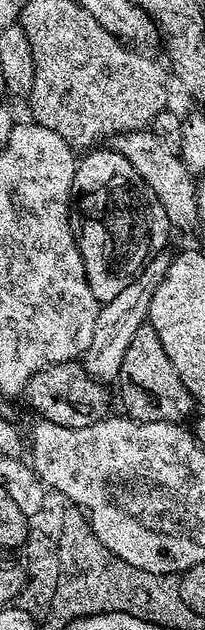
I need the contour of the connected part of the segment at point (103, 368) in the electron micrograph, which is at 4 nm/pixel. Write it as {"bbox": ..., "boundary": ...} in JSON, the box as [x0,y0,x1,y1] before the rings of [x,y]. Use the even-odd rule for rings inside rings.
{"bbox":[83,252,171,384],"boundary":[[[165,252],[154,253],[145,263],[145,269],[137,275],[137,279],[127,284],[127,288],[123,288],[123,292],[119,292],[115,300],[104,303],[98,309],[95,332],[91,336],[91,348],[87,348],[83,356],[83,365],[85,371],[98,378],[100,382],[113,384],[118,381],[120,368],[123,366],[123,356],[126,355],[127,348],[130,347],[131,340],[135,337],[135,332],[138,332],[140,326],[147,322],[151,308],[151,296],[155,296],[155,288],[159,288],[169,267],[171,258],[167,255],[168,253]]]}

